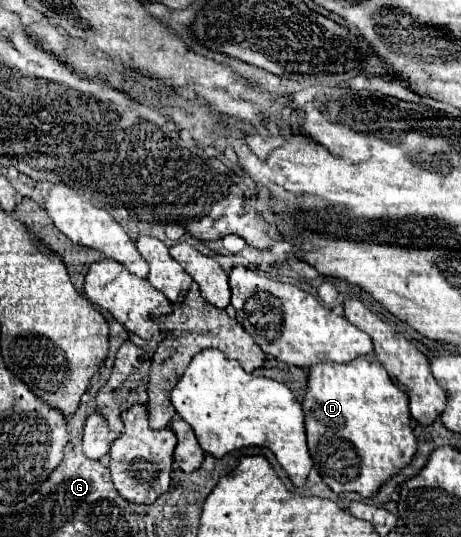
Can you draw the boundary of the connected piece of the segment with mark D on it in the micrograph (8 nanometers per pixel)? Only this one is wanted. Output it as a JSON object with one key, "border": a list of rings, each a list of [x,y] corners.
{"border":[[[374,354],[358,356],[346,364],[312,366],[302,410],[314,468],[334,492],[374,496],[382,482],[404,468],[416,452],[408,396],[390,380]]]}

